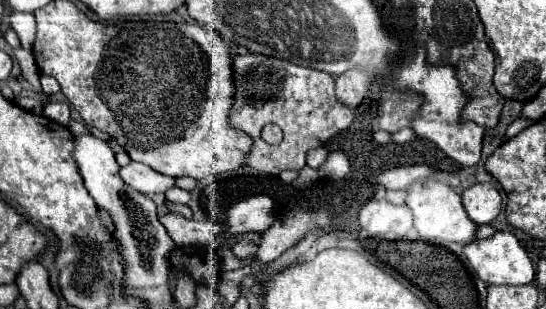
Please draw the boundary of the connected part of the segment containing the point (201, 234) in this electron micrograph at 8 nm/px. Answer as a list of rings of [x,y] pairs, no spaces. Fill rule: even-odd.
[[[165,214],[159,218],[169,236],[177,247],[195,246],[209,242],[209,238],[215,238],[217,224],[215,222],[197,222],[197,220],[187,220],[181,214]]]

